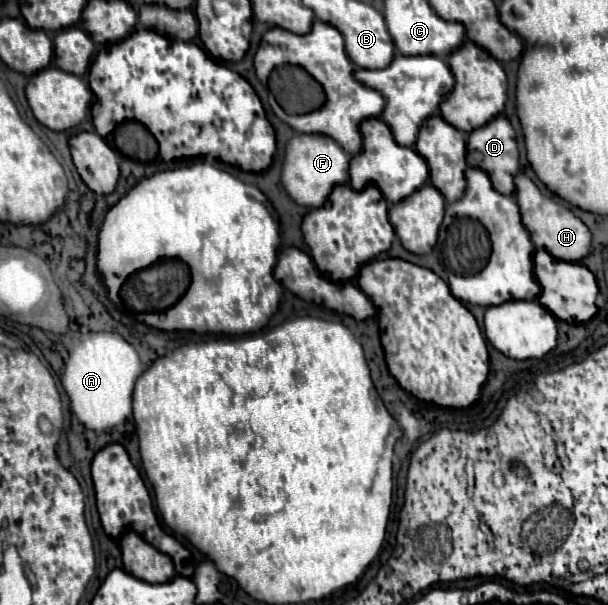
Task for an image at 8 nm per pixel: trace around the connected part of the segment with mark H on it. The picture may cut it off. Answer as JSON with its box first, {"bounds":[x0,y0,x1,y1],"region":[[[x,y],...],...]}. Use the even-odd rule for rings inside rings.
{"bounds":[515,172,591,262],"region":[[[523,172],[517,174],[515,200],[521,208],[521,220],[525,222],[525,228],[529,230],[535,248],[549,250],[549,254],[553,254],[553,258],[565,260],[565,262],[581,262],[581,258],[589,256],[589,252],[591,252],[591,230],[569,208],[561,206],[559,202],[555,202],[549,196],[543,196],[541,190],[535,186],[535,182],[529,176],[525,176]]]}

